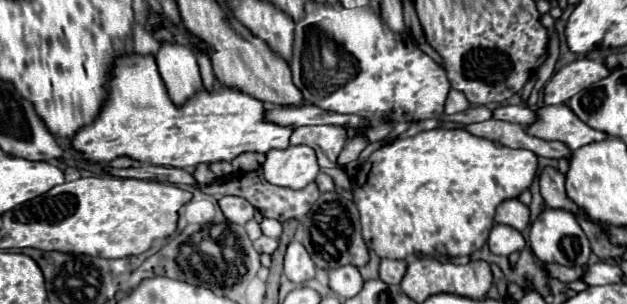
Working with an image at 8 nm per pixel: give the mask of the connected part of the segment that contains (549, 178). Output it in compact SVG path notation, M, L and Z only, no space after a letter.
M554 167L542 169L542 173L540 173L540 193L542 193L548 207L568 209L576 217L580 217L580 213L576 213L576 205L572 205L572 201L568 201L568 197L564 197L564 175L558 169L554 169Z

